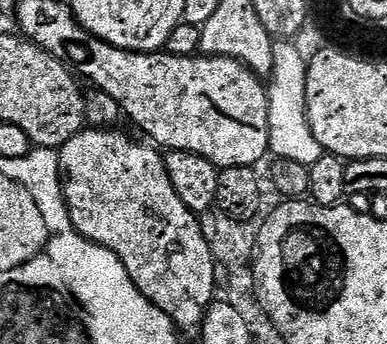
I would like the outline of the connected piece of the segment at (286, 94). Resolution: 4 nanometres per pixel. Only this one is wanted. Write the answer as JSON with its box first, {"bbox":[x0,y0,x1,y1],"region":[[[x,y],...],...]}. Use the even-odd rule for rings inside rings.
{"bbox":[268,41,325,167],"region":[[[288,41],[273,52],[274,81],[268,89],[268,110],[271,113],[271,143],[269,152],[275,157],[282,157],[288,163],[310,167],[325,156],[323,142],[312,132],[308,120],[308,67],[309,62],[303,53]]]}

